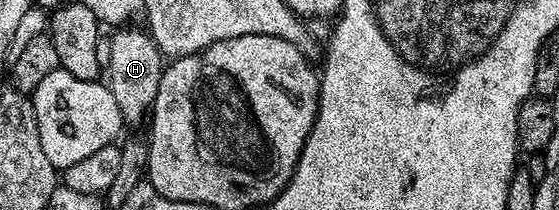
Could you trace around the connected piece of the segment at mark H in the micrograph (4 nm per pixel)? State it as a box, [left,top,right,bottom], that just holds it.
[105,26,165,125]

